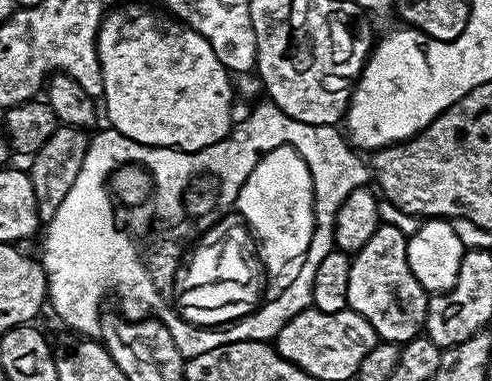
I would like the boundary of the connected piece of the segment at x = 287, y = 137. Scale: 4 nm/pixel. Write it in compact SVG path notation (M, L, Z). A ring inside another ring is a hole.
M264 102L265 104L257 104L253 109L250 110L249 113L245 116L245 121L238 123L236 127L230 131L228 136L225 136L219 142L215 142L215 146L207 146L203 150L199 150L198 152L184 152L183 150L179 150L178 148L156 148L155 146L147 146L146 144L140 144L139 142L135 142L131 138L127 138L123 134L119 134L113 128L108 126L102 127L102 132L94 131L92 133L91 139L89 141L89 149L87 150L87 158L83 158L83 170L79 170L79 178L75 178L75 183L71 185L71 190L67 190L67 198L63 198L63 206L59 206L59 210L55 210L55 218L51 218L47 222L47 227L44 229L45 232L45 249L39 253L39 259L41 261L41 266L45 270L45 277L47 278L47 282L49 283L49 295L47 297L48 303L53 304L53 308L57 311L57 316L62 320L63 323L66 324L69 328L74 328L74 333L80 334L85 338L97 338L101 335L101 314L103 311L103 305L101 305L101 299L104 298L105 295L108 294L112 288L117 288L117 296L122 300L120 311L125 314L129 314L129 312L134 308L136 315L141 318L152 318L155 320L161 321L163 326L167 326L167 330L171 330L171 338L175 338L175 346L179 346L179 354L186 358L191 356L198 356L199 354L207 354L207 350L215 350L215 346L223 346L224 344L230 344L231 342L239 342L240 340L263 340L266 342L276 341L277 335L279 334L279 330L283 330L283 326L287 326L287 322L291 322L291 318L295 318L295 314L299 314L300 312L305 311L306 308L310 307L313 303L313 294L314 294L314 280L315 273L319 270L319 265L323 262L323 259L326 258L327 254L334 251L335 248L335 222L338 210L344 204L345 200L349 196L349 194L353 193L355 189L364 188L372 179L372 169L370 165L359 157L362 155L358 154L358 151L353 148L351 144L349 144L346 135L336 126L336 125L327 125L327 126L315 126L313 123L307 122L299 122L295 118L291 118L287 114L283 114L283 110L279 110L279 106L275 106L271 102ZM286 144L289 147L293 147L299 155L301 155L307 162L307 166L310 168L310 172L312 172L312 182L314 186L314 214L315 214L315 226L314 232L312 234L312 240L310 242L310 246L306 253L304 254L303 259L300 261L299 267L301 269L298 270L297 273L293 276L293 281L290 282L289 285L286 286L285 289L282 290L281 293L278 294L277 297L274 298L273 301L268 304L268 302L262 303L260 306L253 309L253 311L249 312L245 316L241 317L239 320L232 321L228 326L202 326L199 324L192 324L191 322L187 322L185 319L179 315L176 310L176 307L172 303L169 304L167 301L161 297L161 292L157 289L157 284L153 281L153 276L151 273L145 269L145 264L141 261L141 256L136 252L136 247L134 242L126 242L126 236L118 235L117 231L113 229L113 217L110 215L109 203L105 198L105 193L101 192L101 184L103 183L103 178L105 177L105 173L109 172L110 168L113 168L113 165L117 165L117 163L121 163L125 160L141 160L141 163L149 164L149 168L151 168L154 172L154 176L157 178L158 191L160 192L160 209L164 209L164 213L169 215L174 222L181 222L181 219L184 216L205 216L208 212L213 212L216 208L225 208L228 206L236 205L237 203L237 195L240 192L240 188L243 186L245 182L247 182L248 176L251 174L252 170L256 165L260 162L260 159L263 158L265 154L269 151L275 149L275 147L283 146Z

